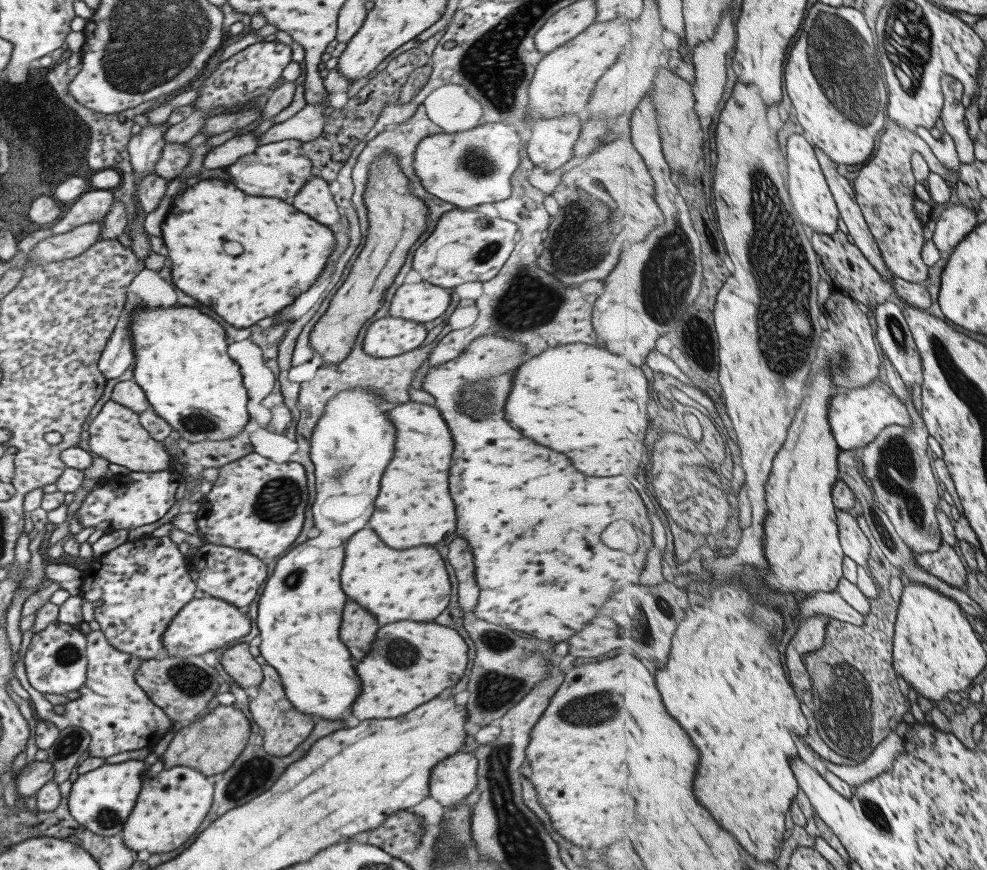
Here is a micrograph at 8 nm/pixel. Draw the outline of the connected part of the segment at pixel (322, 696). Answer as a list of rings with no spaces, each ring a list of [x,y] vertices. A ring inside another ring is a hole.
[[[363,388],[337,392],[325,403],[321,416],[312,428],[308,450],[309,461],[314,467],[315,487],[311,513],[313,526],[319,529],[319,534],[291,548],[277,560],[271,576],[262,584],[263,592],[257,600],[256,625],[261,638],[258,646],[261,658],[276,670],[284,695],[299,712],[317,714],[327,720],[343,720],[361,690],[349,652],[337,638],[343,604],[347,602],[345,594],[339,590],[339,570],[344,557],[344,544],[353,532],[367,524],[373,512],[373,500],[379,490],[383,468],[393,456],[395,428],[388,419],[388,409],[387,402],[381,396],[375,396]]]

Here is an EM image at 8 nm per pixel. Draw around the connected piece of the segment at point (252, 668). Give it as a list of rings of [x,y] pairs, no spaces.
[[[238,643],[224,650],[218,662],[220,671],[226,672],[239,688],[259,686],[262,668],[247,649],[247,643]]]

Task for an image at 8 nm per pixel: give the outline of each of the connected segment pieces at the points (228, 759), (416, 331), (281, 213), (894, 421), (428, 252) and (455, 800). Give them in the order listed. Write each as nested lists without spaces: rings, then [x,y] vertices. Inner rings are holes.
[[[233,704],[217,705],[208,714],[178,729],[159,758],[165,770],[174,766],[187,766],[205,776],[217,776],[225,772],[245,748],[249,733],[250,720],[237,707]]]
[[[388,314],[367,327],[361,350],[371,358],[393,358],[419,348],[425,337],[423,324]]]
[[[205,178],[192,182],[193,185],[182,190],[170,202],[167,214],[160,223],[162,244],[167,249],[166,258],[172,264],[169,281],[173,286],[201,304],[211,306],[213,312],[229,326],[247,328],[261,318],[277,314],[319,276],[329,250],[335,246],[333,234],[325,226],[277,198],[247,196],[221,179]],[[229,240],[239,242],[243,252],[237,256],[225,254],[223,242]]]
[[[883,377],[876,378],[867,387],[837,394],[832,399],[829,420],[832,425],[833,436],[843,451],[865,448],[872,444],[888,426],[911,426],[913,424],[908,407],[893,394],[891,386]]]
[[[449,210],[437,220],[437,226],[431,232],[431,236],[417,250],[414,250],[411,268],[419,272],[421,280],[448,290],[452,286],[464,282],[477,281],[484,283],[486,280],[492,279],[507,260],[516,241],[516,232],[514,222],[499,217],[488,218],[477,211]]]
[[[470,752],[450,754],[430,768],[428,795],[443,808],[461,804],[476,787],[476,770],[477,761]]]

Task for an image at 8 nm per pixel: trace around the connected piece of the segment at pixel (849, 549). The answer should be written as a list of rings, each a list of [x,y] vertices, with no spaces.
[[[838,508],[837,528],[839,528],[839,542],[841,542],[845,556],[867,568],[872,544],[860,527],[857,515],[853,511]]]

